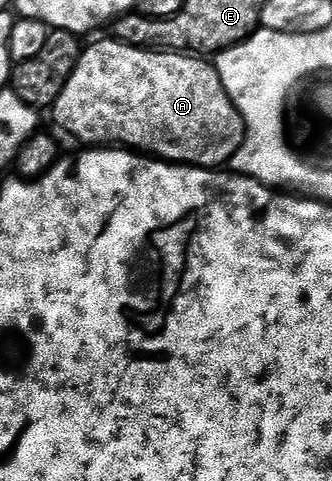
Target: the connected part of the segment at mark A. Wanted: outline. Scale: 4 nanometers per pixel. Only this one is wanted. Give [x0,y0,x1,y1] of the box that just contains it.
[51,38,245,169]

